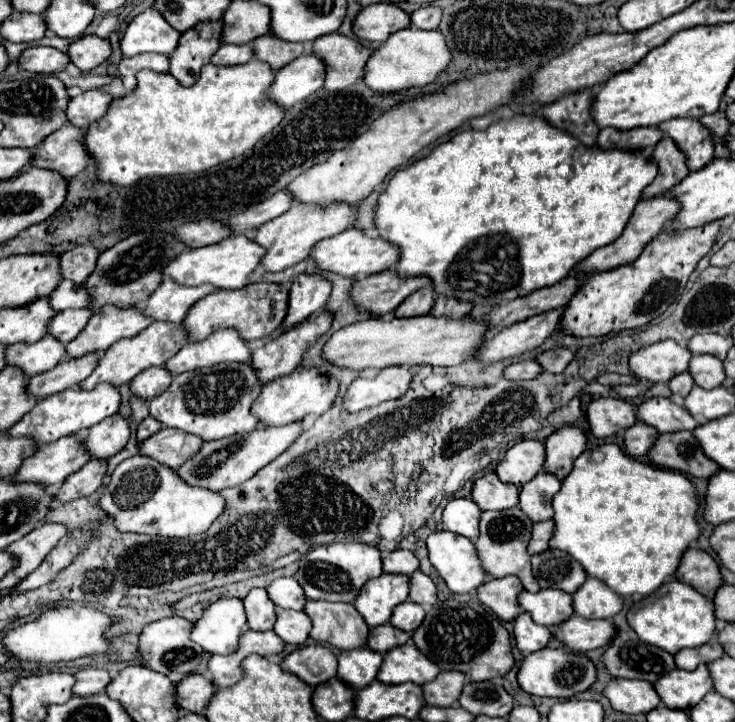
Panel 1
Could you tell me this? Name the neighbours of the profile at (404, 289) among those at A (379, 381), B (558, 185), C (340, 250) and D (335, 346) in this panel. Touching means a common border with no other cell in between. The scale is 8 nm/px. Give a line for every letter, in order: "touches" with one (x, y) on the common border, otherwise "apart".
A: apart
B: touches (414, 275)
C: touches (376, 273)
D: touches (382, 316)

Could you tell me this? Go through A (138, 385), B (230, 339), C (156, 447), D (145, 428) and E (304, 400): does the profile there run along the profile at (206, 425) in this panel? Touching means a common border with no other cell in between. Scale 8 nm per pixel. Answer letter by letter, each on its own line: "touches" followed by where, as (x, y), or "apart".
A: touches (165, 390)
B: touches (211, 366)
C: touches (186, 431)
D: touches (157, 419)
E: touches (253, 403)

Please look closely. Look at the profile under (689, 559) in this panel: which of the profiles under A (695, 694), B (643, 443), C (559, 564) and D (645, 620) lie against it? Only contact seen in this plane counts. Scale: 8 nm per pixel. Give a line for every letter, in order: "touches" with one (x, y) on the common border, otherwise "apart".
A: apart
B: apart
C: apart
D: touches (692, 587)

